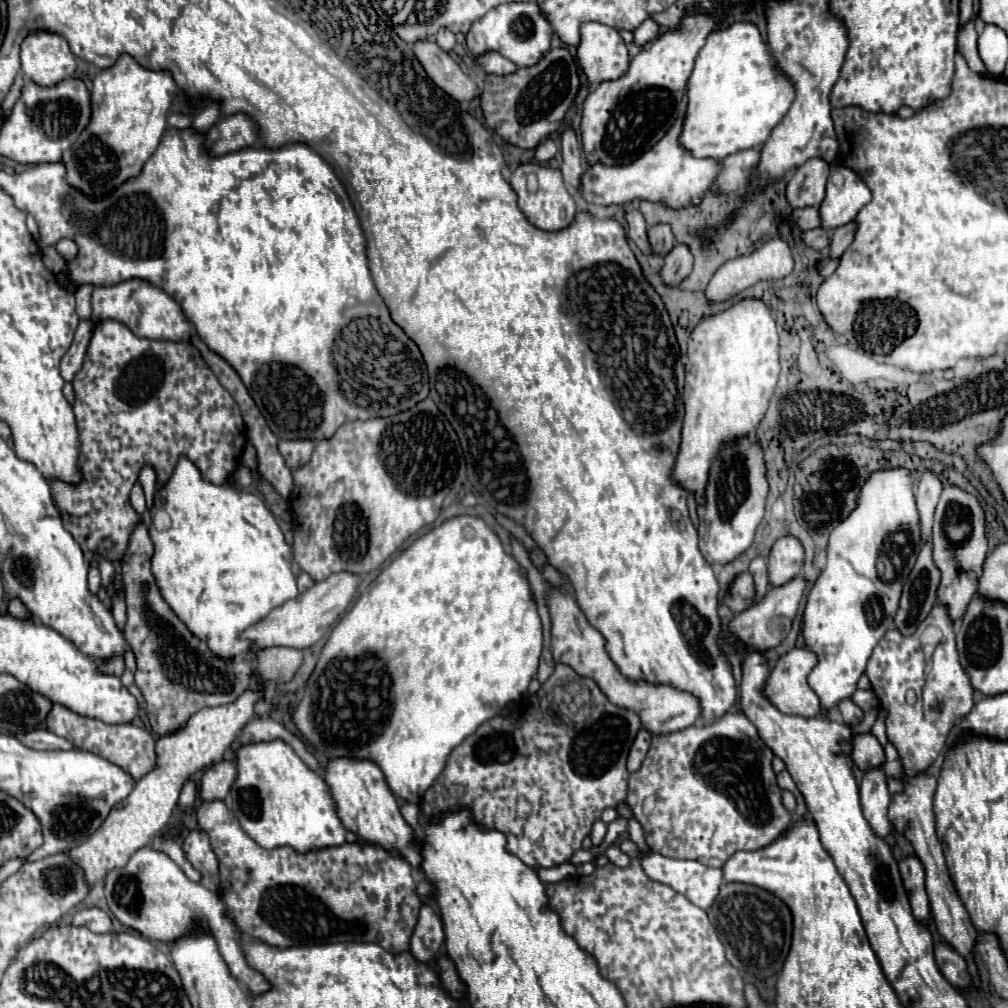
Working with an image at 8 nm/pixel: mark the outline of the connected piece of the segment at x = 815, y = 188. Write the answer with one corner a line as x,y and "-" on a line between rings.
812,158
802,164
786,186
786,200
792,208
814,206
818,208
824,200
824,186
828,178
828,164
820,158

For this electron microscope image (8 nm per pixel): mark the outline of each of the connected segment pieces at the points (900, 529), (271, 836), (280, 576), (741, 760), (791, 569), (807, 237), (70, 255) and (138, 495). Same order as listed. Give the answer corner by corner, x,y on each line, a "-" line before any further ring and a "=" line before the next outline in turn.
906,468
874,472
860,490
860,504
856,506
856,512
852,512
848,520
840,522
832,530
826,568
820,572
818,580
808,592
802,614
804,644
810,652
818,656
818,664
808,674
808,684
818,694
824,716
828,716
842,700
850,698
856,692
858,678
864,674
874,646
880,642
884,632
892,628
904,578
908,578
920,546
918,512
912,494
910,472
=
272,740
272,742
248,744
248,746
242,746
236,752
236,756
238,756
238,760
236,760
238,778
228,796
228,806
240,820
240,826
244,828
244,832
248,832
248,836
252,836
262,848
290,846
294,852
306,854
312,850
344,844
346,830
338,818
336,804
334,804
328,784
324,782
324,778
320,774
310,770
286,742
=
180,456
172,476
158,490
156,502
150,510
156,510
158,506
166,506
166,512
172,518
172,526
164,532
150,526
150,538
154,544
152,574
160,594
176,616
184,620
184,624
188,624
188,628
200,636
216,656
234,658
244,654
250,644
240,640
240,634
268,616
270,610
298,596
296,576
292,572
292,550
284,542
276,518
258,494
236,490
234,486
216,486
204,480
202,472
186,456
=
728,712
724,714
720,720
712,722
712,724
702,724
702,726
688,726
684,730
678,732
670,732
670,734
652,734
652,746
648,750
646,760
642,762
642,768
630,774
628,780
628,806
632,808
634,818
642,824
644,834
646,834
646,842
652,848
652,852
658,852
662,856
668,858
678,858
678,860
700,860
702,864
708,864
712,868
722,868
724,862
738,850
760,850
768,844
772,844
774,840
778,840
782,834
786,834
792,828
792,814
782,806
782,790
776,784
776,774
772,770
772,750
760,742
760,736
754,728
754,724
744,716
744,714
734,714
=
784,536
776,540
768,556
768,580
770,584
782,586
798,576
804,564
804,548
798,538
=
814,228
814,230
806,230
802,232
802,242
814,250
824,250
828,246
828,232
822,228
=
62,238
62,240
56,244
56,250
58,250
58,254
60,254
66,262
72,262
72,260
76,258
76,254
78,254
78,246
76,246
76,242
70,240
70,238
=
134,486
132,488
132,494
130,494
130,504
132,508
138,512
138,514
144,514
148,508
146,508
146,502
144,502
144,492
140,486

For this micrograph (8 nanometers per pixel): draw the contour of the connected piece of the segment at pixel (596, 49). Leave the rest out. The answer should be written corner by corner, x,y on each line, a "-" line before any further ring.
600,22
580,26
580,44
576,58
590,82
620,78
630,62
628,50
616,28

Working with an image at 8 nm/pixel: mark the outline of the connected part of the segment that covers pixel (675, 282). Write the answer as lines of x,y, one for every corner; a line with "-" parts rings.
676,244
670,254
664,256
664,264
660,268
662,282
666,286
680,286
680,282
692,272
692,254
686,246

